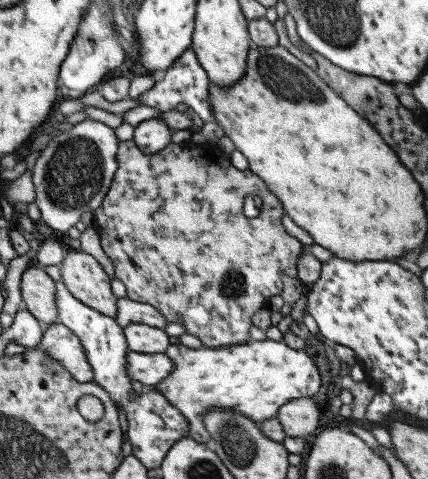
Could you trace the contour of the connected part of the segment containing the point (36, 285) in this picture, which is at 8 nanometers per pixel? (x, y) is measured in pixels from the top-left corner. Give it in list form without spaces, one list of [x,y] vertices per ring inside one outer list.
[[[28,267],[20,279],[22,307],[28,309],[36,321],[44,327],[60,323],[56,309],[56,281],[52,281],[44,269]]]

